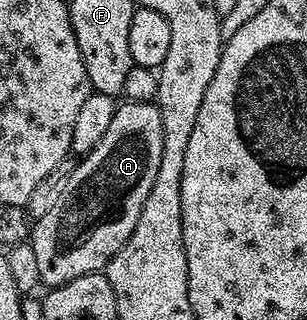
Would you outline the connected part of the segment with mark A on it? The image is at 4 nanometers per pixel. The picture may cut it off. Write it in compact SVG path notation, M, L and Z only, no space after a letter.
M128 100L125 105L111 117L111 122L107 125L107 130L103 133L103 138L92 147L87 153L87 158L80 160L75 166L72 174L69 175L64 183L64 191L61 197L56 201L50 202L46 206L47 209L39 217L39 222L34 222L33 228L29 233L29 244L33 247L33 255L37 255L37 271L39 272L39 280L44 286L54 287L64 285L73 279L77 279L81 275L89 275L106 270L107 265L113 259L113 255L117 255L117 251L121 251L121 247L129 239L129 235L133 235L133 227L137 227L137 218L141 216L141 207L145 203L145 198L149 195L149 190L153 187L153 178L157 175L157 167L161 163L161 147L165 143L165 131L161 125L161 111L158 104L154 100L145 102L135 102Z

